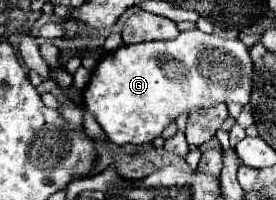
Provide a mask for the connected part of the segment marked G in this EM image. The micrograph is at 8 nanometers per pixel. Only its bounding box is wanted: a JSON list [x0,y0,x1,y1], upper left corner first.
[85,28,253,144]

